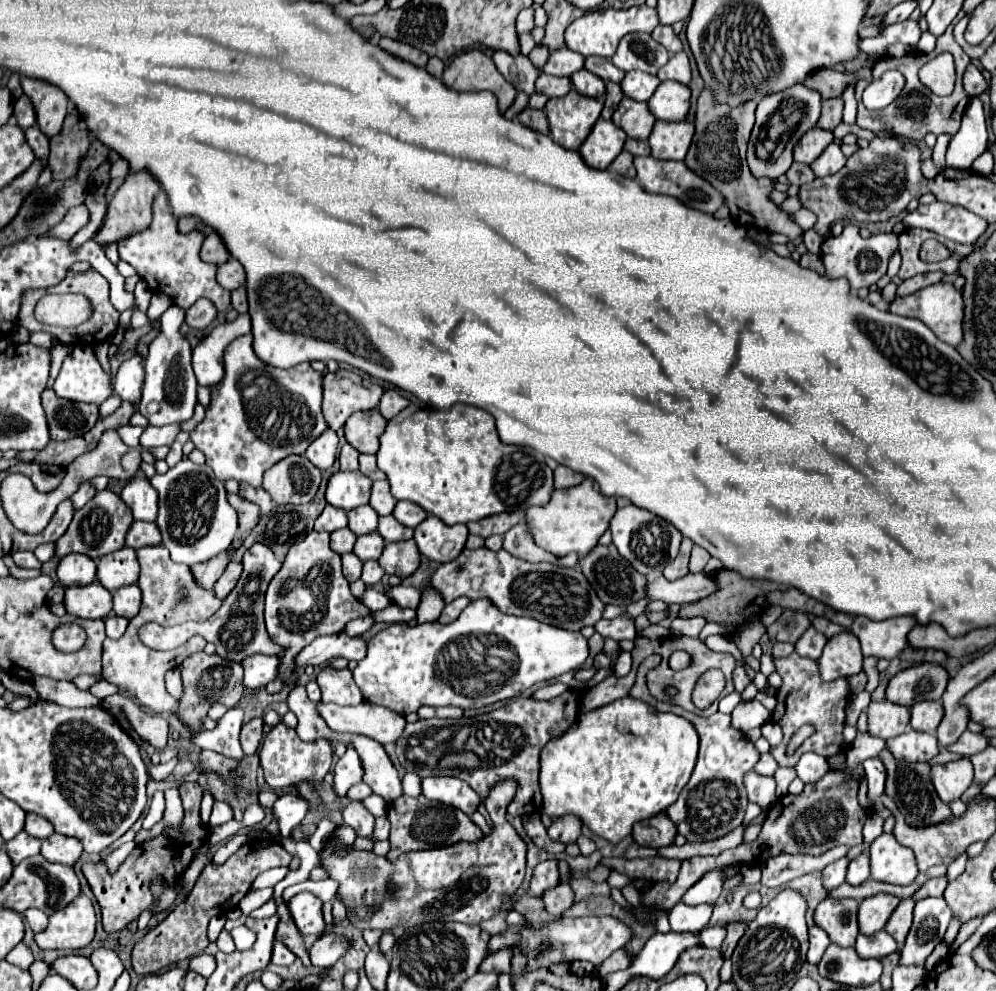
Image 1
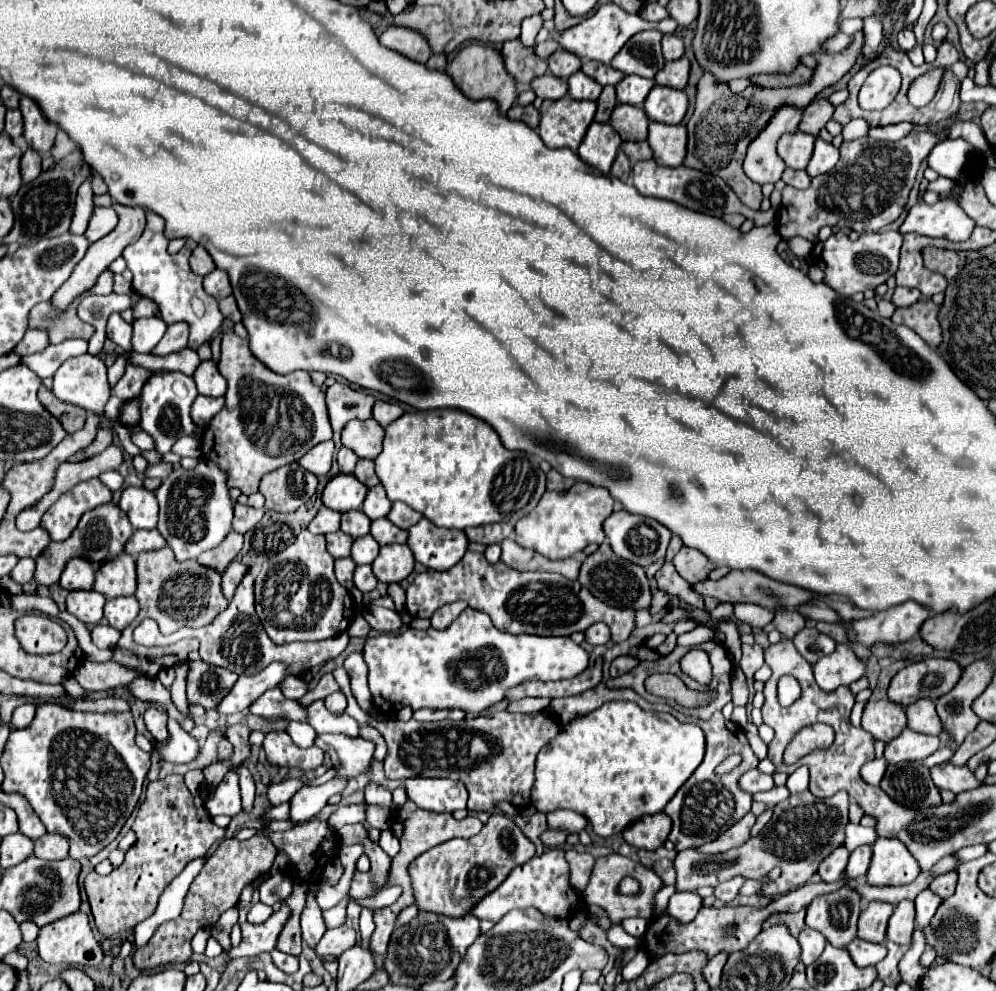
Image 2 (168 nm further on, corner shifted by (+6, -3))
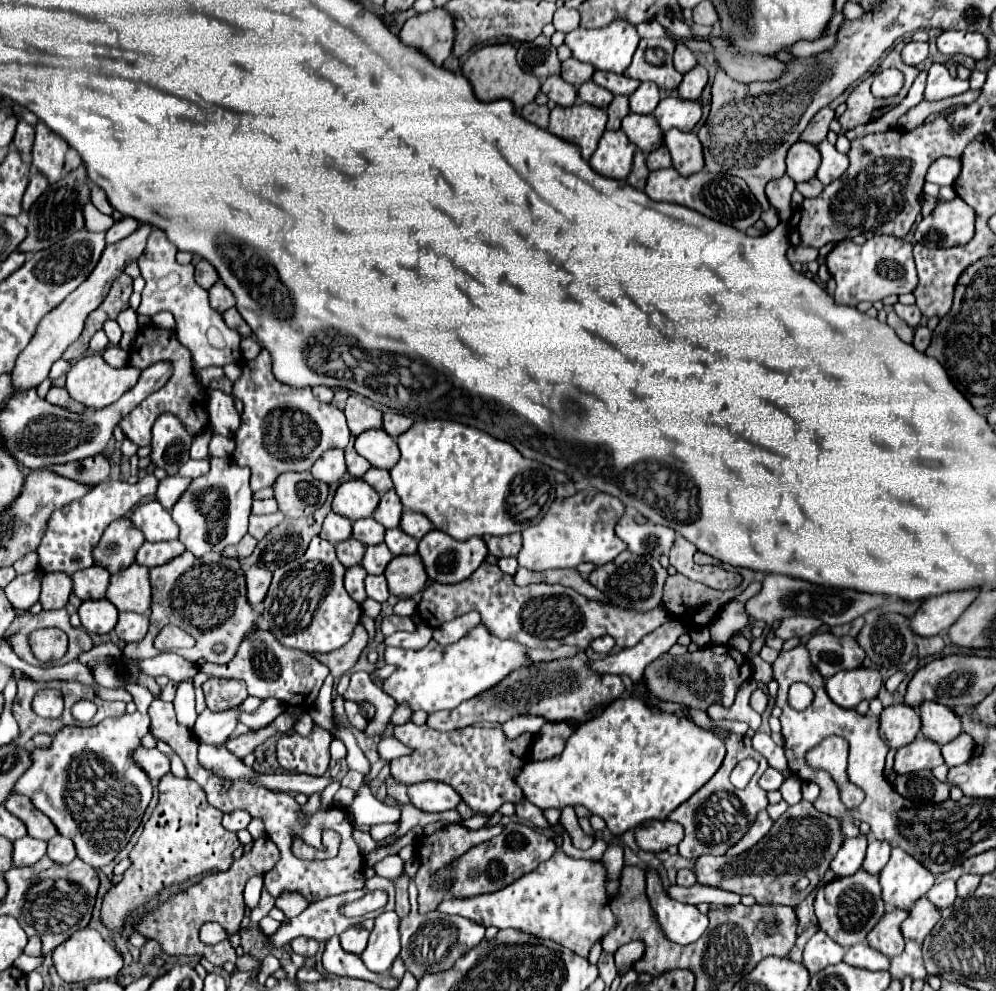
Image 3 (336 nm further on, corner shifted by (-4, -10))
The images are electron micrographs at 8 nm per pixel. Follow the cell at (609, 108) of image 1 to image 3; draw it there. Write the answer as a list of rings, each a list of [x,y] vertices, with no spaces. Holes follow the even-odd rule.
[[[623,95],[613,97],[611,105],[607,107],[607,115],[609,115],[607,129],[617,131],[617,129],[621,127],[621,119],[623,119],[627,113],[629,113],[629,103],[627,103],[627,97],[623,97]]]

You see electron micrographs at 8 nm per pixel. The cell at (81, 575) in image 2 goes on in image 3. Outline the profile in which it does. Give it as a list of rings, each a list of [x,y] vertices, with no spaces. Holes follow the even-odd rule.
[[[91,565],[81,569],[79,573],[71,575],[73,579],[73,593],[81,599],[103,599],[109,587],[109,571],[101,565]]]

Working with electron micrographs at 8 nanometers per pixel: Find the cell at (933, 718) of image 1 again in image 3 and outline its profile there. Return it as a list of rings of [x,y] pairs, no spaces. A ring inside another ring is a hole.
[[[927,701],[919,707],[919,711],[921,711],[921,733],[927,739],[945,745],[961,733],[961,719],[945,705]]]

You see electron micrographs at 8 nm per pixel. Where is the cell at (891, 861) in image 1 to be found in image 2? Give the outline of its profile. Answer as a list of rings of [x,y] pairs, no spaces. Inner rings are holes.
[[[879,838],[873,844],[873,858],[867,872],[871,886],[903,886],[919,876],[921,868],[903,842]]]

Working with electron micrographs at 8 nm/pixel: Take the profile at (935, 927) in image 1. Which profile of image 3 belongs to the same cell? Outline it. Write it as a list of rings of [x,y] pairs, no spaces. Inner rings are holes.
[[[941,881],[941,883],[935,883],[929,891],[927,891],[927,899],[939,909],[947,909],[953,905],[957,893],[955,893],[955,881]]]

